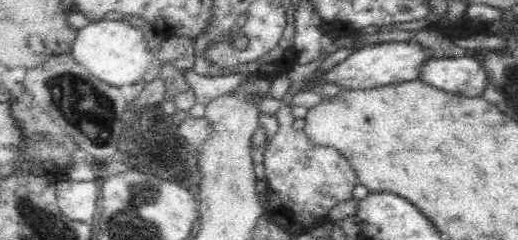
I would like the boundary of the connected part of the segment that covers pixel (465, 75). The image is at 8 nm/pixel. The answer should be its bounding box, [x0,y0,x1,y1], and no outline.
[418,52,488,97]

